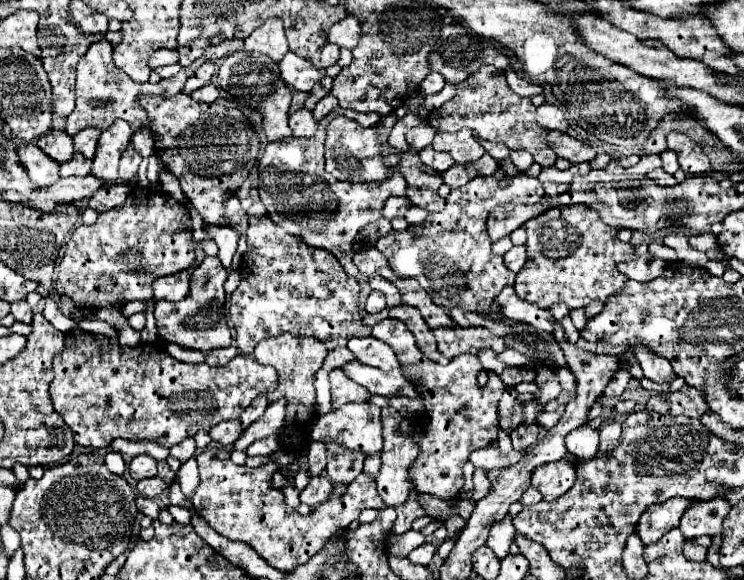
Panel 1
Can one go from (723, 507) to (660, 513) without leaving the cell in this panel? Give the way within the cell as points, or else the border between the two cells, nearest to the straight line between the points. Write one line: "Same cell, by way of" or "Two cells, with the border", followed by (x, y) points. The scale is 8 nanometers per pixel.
Two cells, with the border (679, 527), (683, 514), (688, 509), (691, 509), (691, 506), (695, 506), (695, 504), (698, 504), (700, 501)

